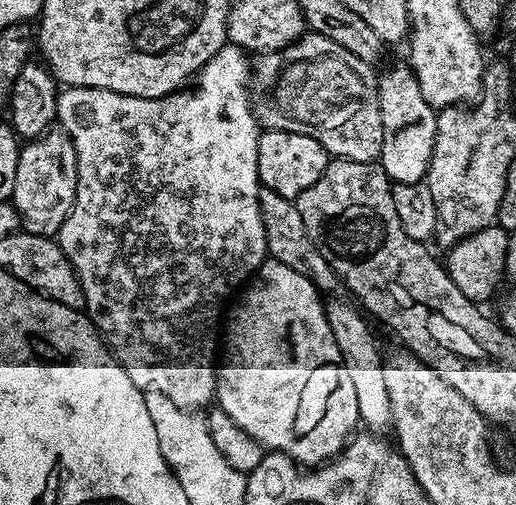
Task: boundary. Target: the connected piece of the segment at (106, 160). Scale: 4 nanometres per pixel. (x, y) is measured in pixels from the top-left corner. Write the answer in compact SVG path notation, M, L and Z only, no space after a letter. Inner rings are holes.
M225 43L204 64L191 87L172 93L169 97L135 97L109 89L64 87L59 90L56 99L59 128L71 137L76 148L76 202L72 204L70 215L62 223L58 244L80 281L86 315L92 320L92 326L100 334L108 352L124 368L126 375L134 379L139 389L162 391L162 395L166 395L170 403L185 411L200 411L213 404L216 396L216 337L218 341L216 320L219 317L221 320L230 298L259 270L268 257L266 231L260 210L262 186L256 162L262 129L256 123L256 116L252 114L248 57L249 54L237 45Z

